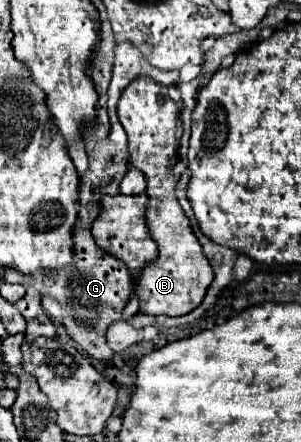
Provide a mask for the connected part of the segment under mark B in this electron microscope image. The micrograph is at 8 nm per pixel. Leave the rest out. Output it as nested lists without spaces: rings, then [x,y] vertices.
[[[135,78],[125,90],[117,104],[119,120],[127,132],[129,154],[135,168],[145,174],[147,180],[147,226],[153,240],[159,244],[159,256],[147,264],[141,272],[139,286],[135,288],[141,300],[141,312],[183,316],[197,308],[213,282],[213,268],[203,254],[199,240],[195,238],[193,226],[175,198],[173,166],[177,162],[177,112],[179,104],[165,96],[165,86],[149,82],[149,78]]]

